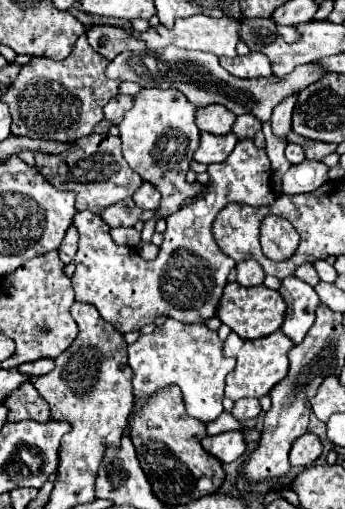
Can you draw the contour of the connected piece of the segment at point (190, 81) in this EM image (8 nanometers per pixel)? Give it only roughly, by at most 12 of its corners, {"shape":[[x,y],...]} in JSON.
{"shape":[[166,46],[122,52],[108,78],[176,88],[194,106],[222,104],[270,120],[282,98],[328,70],[242,80],[216,54]]}

